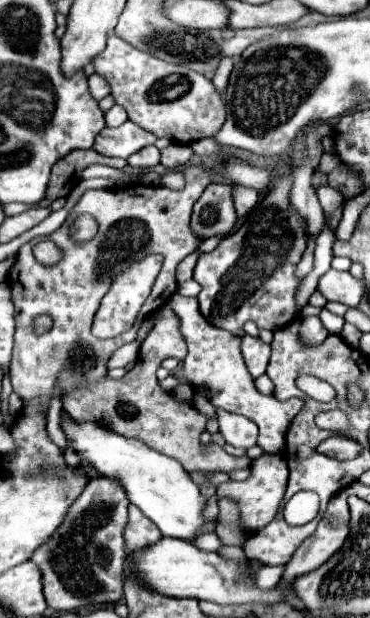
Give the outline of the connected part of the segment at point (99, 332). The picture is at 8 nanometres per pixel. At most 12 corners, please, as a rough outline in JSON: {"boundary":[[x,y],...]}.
{"boundary":[[161,255],[113,279],[93,321],[95,337],[129,331],[161,271]]}

